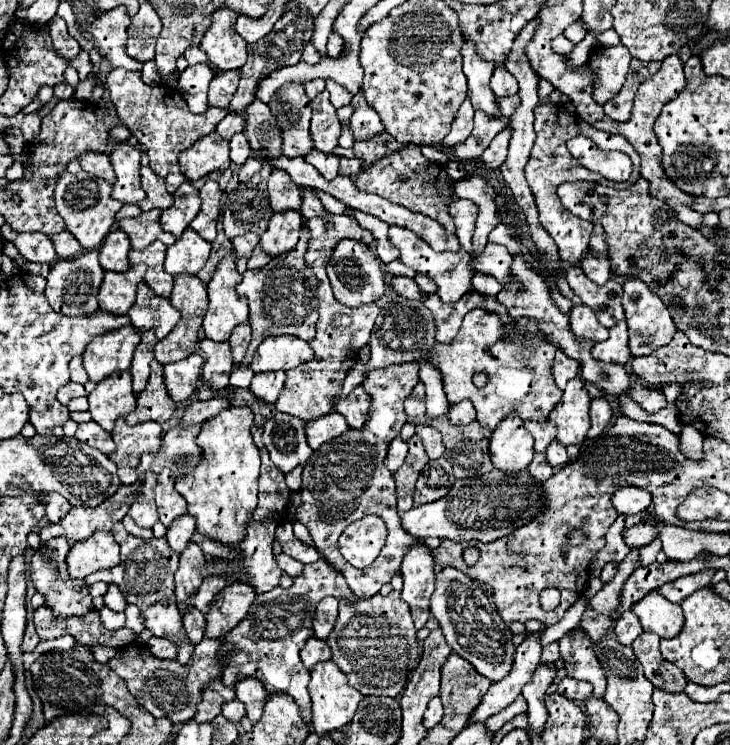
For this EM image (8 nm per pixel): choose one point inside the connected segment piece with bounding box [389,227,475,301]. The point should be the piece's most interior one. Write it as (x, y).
(451, 271)

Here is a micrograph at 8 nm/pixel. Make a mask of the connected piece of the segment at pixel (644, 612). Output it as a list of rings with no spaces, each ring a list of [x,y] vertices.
[[[657,591],[647,593],[643,601],[635,603],[633,613],[639,617],[645,631],[657,633],[661,639],[675,637],[685,623],[681,605],[663,599],[663,595]]]

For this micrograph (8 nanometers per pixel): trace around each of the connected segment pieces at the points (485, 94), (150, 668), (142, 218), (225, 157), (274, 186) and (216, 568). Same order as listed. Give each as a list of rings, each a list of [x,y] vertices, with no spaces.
[[[465,41],[461,55],[463,55],[463,73],[469,81],[469,99],[473,101],[473,109],[485,111],[493,117],[501,117],[497,103],[495,103],[495,95],[489,87],[489,79],[491,79],[495,65],[491,65],[491,61],[481,61],[471,41]]]
[[[203,639],[199,645],[195,645],[195,651],[191,655],[191,661],[187,665],[179,667],[179,675],[183,679],[175,679],[175,659],[157,659],[151,655],[147,645],[133,643],[121,649],[121,657],[111,659],[109,667],[127,681],[127,689],[131,695],[149,711],[153,717],[167,717],[175,725],[189,721],[195,715],[195,707],[201,699],[203,687],[217,679],[221,675],[221,667],[225,659],[219,657],[219,647],[223,639]]]
[[[151,209],[147,213],[141,213],[133,219],[121,219],[119,227],[129,235],[133,249],[143,249],[151,245],[153,241],[163,241],[165,245],[173,245],[175,237],[171,233],[165,233],[159,225],[159,209]]]
[[[215,131],[201,137],[193,147],[179,155],[179,167],[181,173],[191,181],[197,181],[217,169],[229,169],[229,141],[219,137]]]
[[[273,169],[267,185],[269,185],[271,207],[275,213],[283,213],[289,209],[299,211],[301,193],[299,193],[299,187],[291,181],[291,177],[287,177],[287,173],[283,173],[281,169]]]
[[[253,425],[251,427],[251,435],[255,445],[259,447],[261,453],[261,477],[259,477],[259,505],[255,507],[251,519],[247,521],[247,529],[245,529],[245,537],[243,541],[239,541],[239,545],[231,545],[231,549],[243,553],[241,559],[237,559],[233,565],[227,565],[219,559],[215,561],[207,561],[207,571],[203,577],[211,577],[211,575],[223,575],[231,581],[243,581],[243,583],[251,583],[251,587],[255,589],[255,593],[267,593],[273,587],[279,585],[279,577],[283,575],[283,571],[279,569],[279,565],[275,565],[275,557],[271,551],[273,539],[275,539],[275,529],[277,529],[277,521],[285,521],[287,519],[287,509],[289,509],[289,487],[285,485],[285,475],[275,469],[273,461],[269,459],[269,453],[263,445],[263,427]]]

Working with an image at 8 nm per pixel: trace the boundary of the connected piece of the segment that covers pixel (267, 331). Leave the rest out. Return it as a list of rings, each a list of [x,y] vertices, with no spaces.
[[[303,223],[301,239],[297,241],[295,249],[289,253],[283,253],[279,257],[273,257],[263,269],[251,271],[247,269],[243,273],[243,281],[237,285],[237,293],[245,295],[249,299],[249,325],[253,331],[253,339],[247,347],[245,359],[235,365],[249,367],[255,349],[265,337],[277,337],[277,335],[293,335],[303,341],[311,341],[315,337],[315,323],[317,323],[317,305],[315,305],[315,289],[317,289],[317,277],[307,269],[305,265],[305,251],[307,251],[307,225]]]

